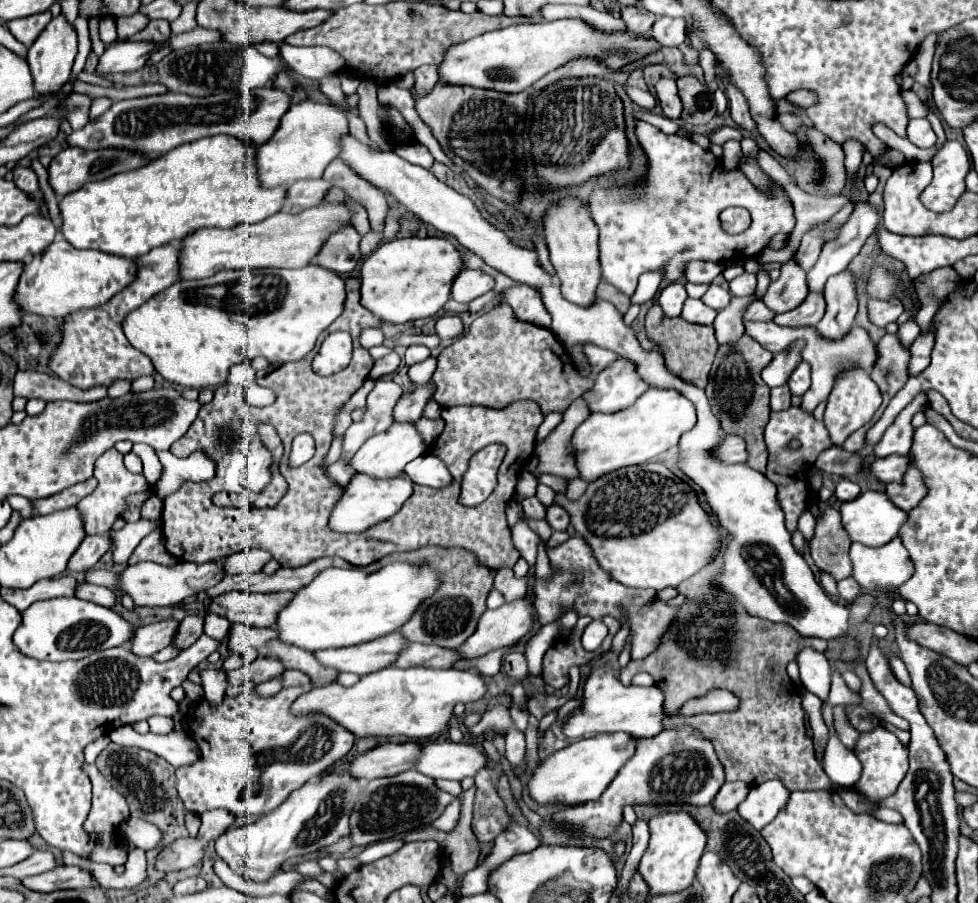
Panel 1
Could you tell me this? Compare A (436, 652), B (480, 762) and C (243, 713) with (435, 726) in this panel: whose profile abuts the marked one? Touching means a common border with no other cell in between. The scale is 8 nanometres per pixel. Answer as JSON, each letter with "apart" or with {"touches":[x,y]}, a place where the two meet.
{"A":{"touches":[423,665]},"B":{"touches":[431,739]},"C":{"touches":[321,713]}}

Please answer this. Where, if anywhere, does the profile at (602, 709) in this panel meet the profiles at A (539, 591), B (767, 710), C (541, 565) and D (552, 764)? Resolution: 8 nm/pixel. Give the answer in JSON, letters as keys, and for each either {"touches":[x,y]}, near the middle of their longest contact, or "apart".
{"A":"apart","B":{"touches":[662,704]},"C":"apart","D":{"touches":[605,732]}}

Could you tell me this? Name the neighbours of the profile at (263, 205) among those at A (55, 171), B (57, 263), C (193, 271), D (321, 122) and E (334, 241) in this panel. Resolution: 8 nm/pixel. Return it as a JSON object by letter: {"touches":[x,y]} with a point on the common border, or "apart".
{"A":{"touches":[105,178]},"B":{"touches":[95,249]},"C":{"touches":[229,227]},"D":{"touches":[258,174]},"E":"apart"}

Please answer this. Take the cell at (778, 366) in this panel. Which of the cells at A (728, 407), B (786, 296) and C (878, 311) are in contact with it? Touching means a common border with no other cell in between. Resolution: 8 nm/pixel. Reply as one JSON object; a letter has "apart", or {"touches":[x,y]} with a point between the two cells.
{"A":{"touches":[763,370]},"B":"apart","C":"apart"}

